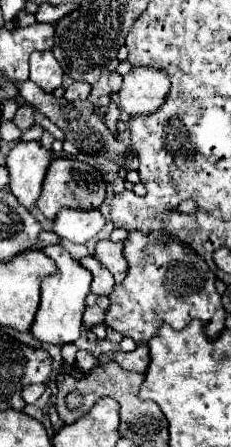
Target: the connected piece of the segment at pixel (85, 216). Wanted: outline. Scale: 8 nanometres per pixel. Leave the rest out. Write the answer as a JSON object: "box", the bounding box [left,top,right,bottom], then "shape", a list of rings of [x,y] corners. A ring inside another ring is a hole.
{"box":[53,209,105,243],"shape":[[[61,209],[53,219],[53,233],[73,243],[87,243],[105,225],[99,209]]]}

